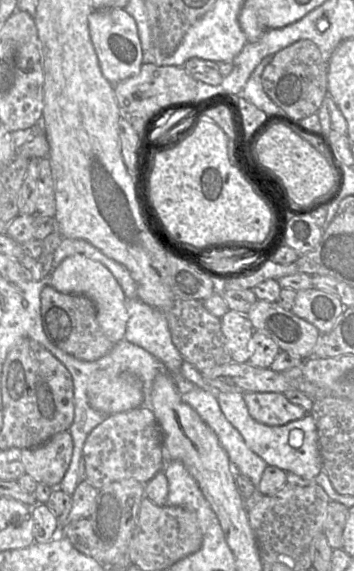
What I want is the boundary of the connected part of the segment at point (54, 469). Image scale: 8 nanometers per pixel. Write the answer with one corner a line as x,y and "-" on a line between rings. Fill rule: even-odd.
63,431
40,446
21,449
20,461
25,474
37,483
52,487
60,485
69,468
72,454
72,437
68,431

